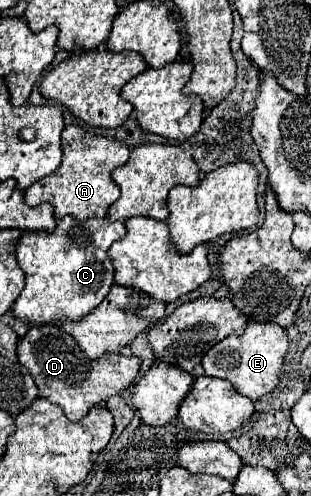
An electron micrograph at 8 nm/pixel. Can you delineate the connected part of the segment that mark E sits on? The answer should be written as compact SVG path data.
M247 322L245 332L241 336L231 334L227 338L223 338L223 342L217 342L203 356L203 362L201 362L203 374L223 378L223 380L231 382L239 394L243 394L251 400L259 400L263 394L275 390L287 348L289 348L289 340L281 326Z

